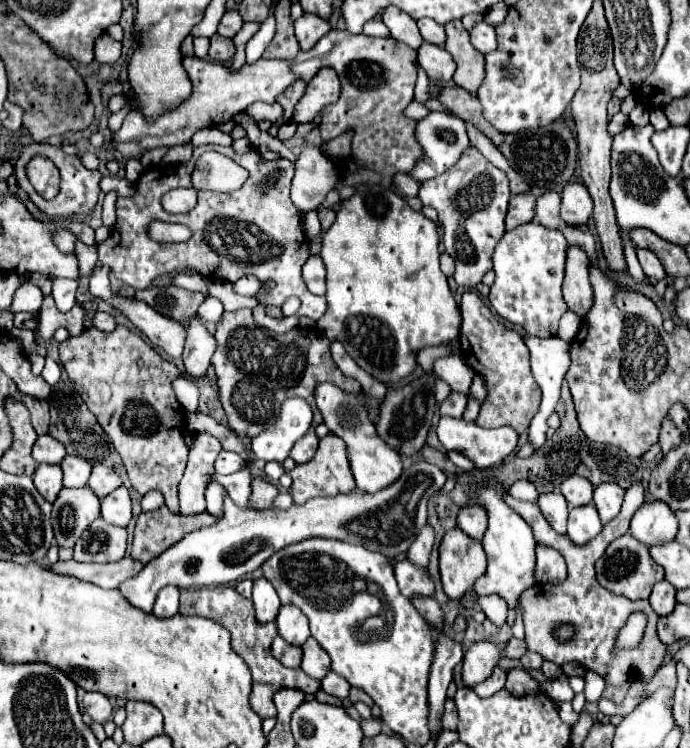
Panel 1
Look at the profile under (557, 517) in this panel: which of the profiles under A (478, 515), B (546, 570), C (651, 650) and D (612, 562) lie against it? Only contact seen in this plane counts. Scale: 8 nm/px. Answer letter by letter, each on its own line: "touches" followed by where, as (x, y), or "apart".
A: apart
B: apart
C: touches (547, 521)
D: apart

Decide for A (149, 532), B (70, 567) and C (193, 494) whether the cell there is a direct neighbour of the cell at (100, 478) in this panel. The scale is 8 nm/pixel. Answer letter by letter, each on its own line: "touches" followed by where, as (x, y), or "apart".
A: apart
B: apart
C: apart

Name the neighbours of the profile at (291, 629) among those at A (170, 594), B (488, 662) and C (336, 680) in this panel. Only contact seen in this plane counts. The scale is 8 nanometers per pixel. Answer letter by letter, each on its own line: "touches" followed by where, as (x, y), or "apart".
A: apart
B: apart
C: apart

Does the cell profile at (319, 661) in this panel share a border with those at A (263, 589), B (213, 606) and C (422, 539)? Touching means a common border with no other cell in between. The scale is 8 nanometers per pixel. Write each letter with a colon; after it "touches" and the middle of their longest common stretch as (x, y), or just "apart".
A: apart
B: touches (308, 675)
C: apart

